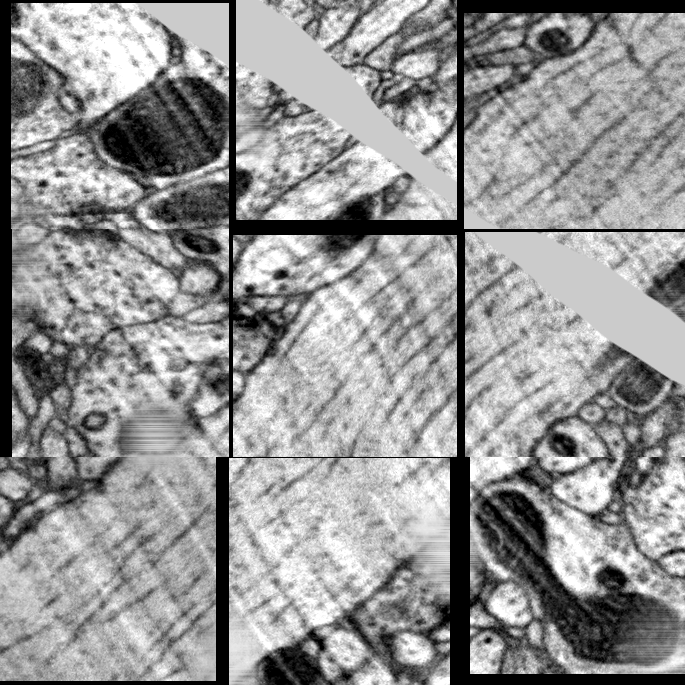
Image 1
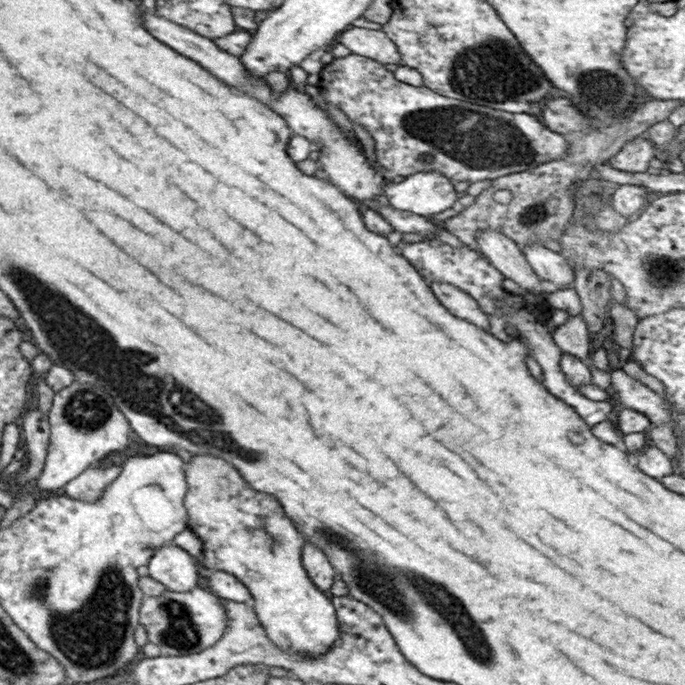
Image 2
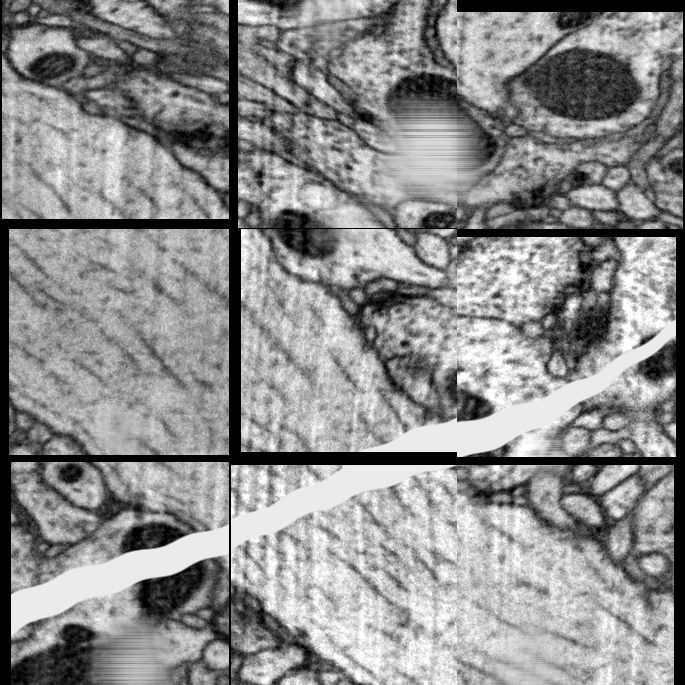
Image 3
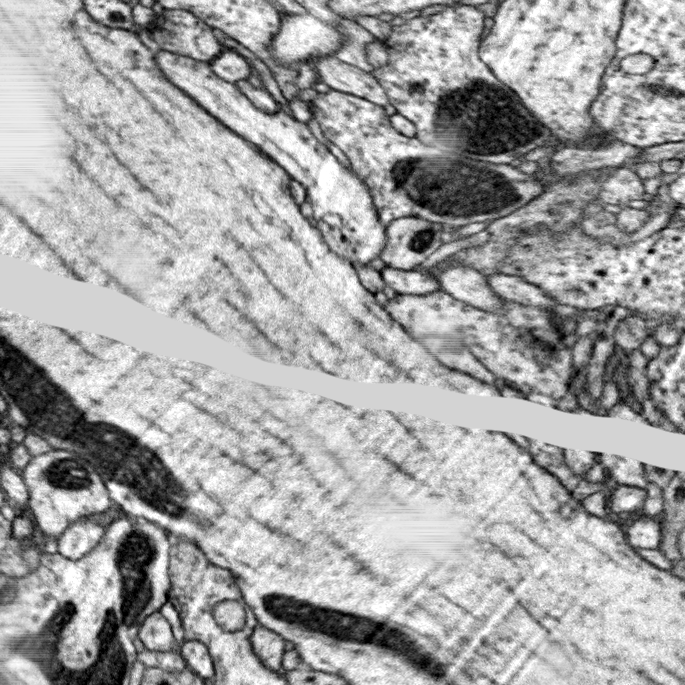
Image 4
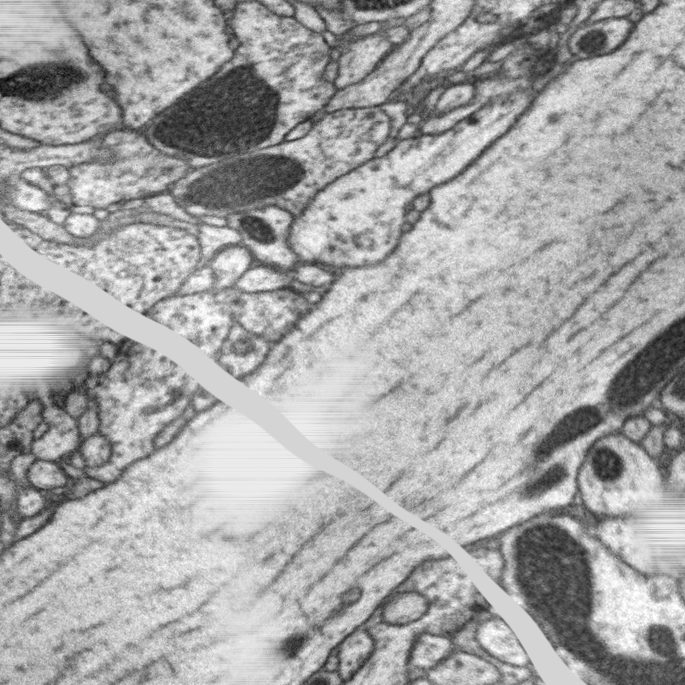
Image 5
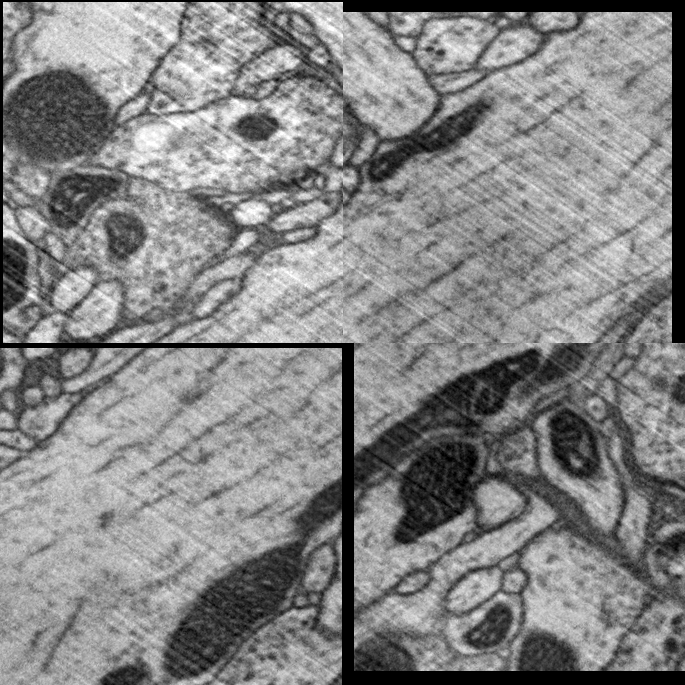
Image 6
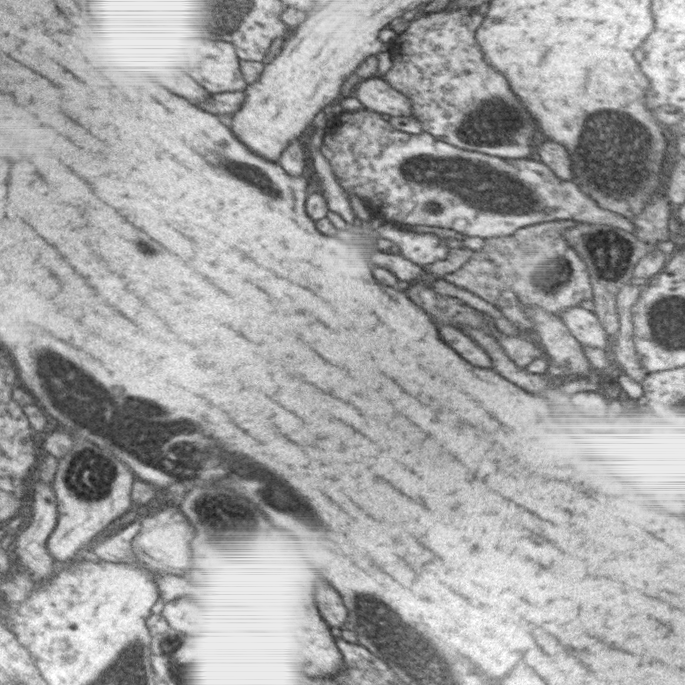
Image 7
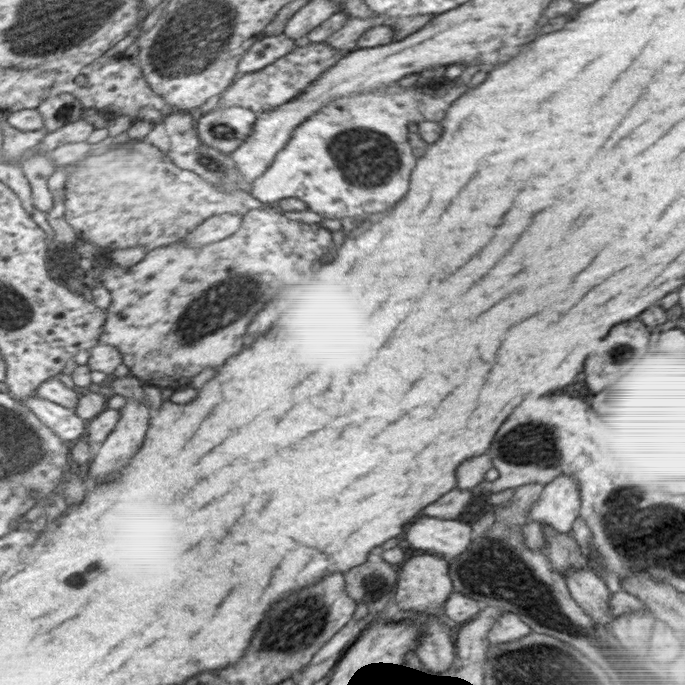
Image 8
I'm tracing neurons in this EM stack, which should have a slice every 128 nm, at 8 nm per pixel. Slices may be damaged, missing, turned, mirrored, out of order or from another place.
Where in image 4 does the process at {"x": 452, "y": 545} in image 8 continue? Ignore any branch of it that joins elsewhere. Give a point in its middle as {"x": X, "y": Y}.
{"x": 196, "y": 657}

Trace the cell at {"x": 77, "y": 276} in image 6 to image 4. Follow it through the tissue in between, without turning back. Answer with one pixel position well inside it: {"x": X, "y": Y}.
{"x": 505, "y": 286}

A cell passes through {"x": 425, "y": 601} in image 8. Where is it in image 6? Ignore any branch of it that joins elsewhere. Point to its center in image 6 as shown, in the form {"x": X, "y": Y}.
{"x": 319, "y": 570}

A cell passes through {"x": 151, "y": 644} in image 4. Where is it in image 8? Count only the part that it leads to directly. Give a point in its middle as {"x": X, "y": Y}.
{"x": 560, "y": 503}

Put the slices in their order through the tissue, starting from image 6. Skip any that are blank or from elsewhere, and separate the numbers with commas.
6, 7, 2, 4, 5, 1, 3, 8

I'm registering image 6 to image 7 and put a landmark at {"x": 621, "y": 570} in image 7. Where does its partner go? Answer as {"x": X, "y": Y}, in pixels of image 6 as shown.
{"x": 32, "y": 541}

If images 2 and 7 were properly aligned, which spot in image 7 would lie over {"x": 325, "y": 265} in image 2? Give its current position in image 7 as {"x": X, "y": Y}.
{"x": 347, "y": 321}

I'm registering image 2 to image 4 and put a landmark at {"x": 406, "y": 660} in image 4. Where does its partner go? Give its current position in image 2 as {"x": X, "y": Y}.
{"x": 428, "y": 606}

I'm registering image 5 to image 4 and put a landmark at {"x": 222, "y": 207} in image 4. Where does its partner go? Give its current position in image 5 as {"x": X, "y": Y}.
{"x": 506, "y": 221}

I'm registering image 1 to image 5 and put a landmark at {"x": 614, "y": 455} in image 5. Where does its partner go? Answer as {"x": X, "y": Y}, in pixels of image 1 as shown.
{"x": 569, "y": 442}

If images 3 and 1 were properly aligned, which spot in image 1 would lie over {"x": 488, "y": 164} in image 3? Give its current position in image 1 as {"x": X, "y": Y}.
{"x": 118, "y": 162}

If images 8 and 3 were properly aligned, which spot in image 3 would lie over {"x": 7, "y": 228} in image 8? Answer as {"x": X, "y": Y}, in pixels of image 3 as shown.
{"x": 636, "y": 268}

